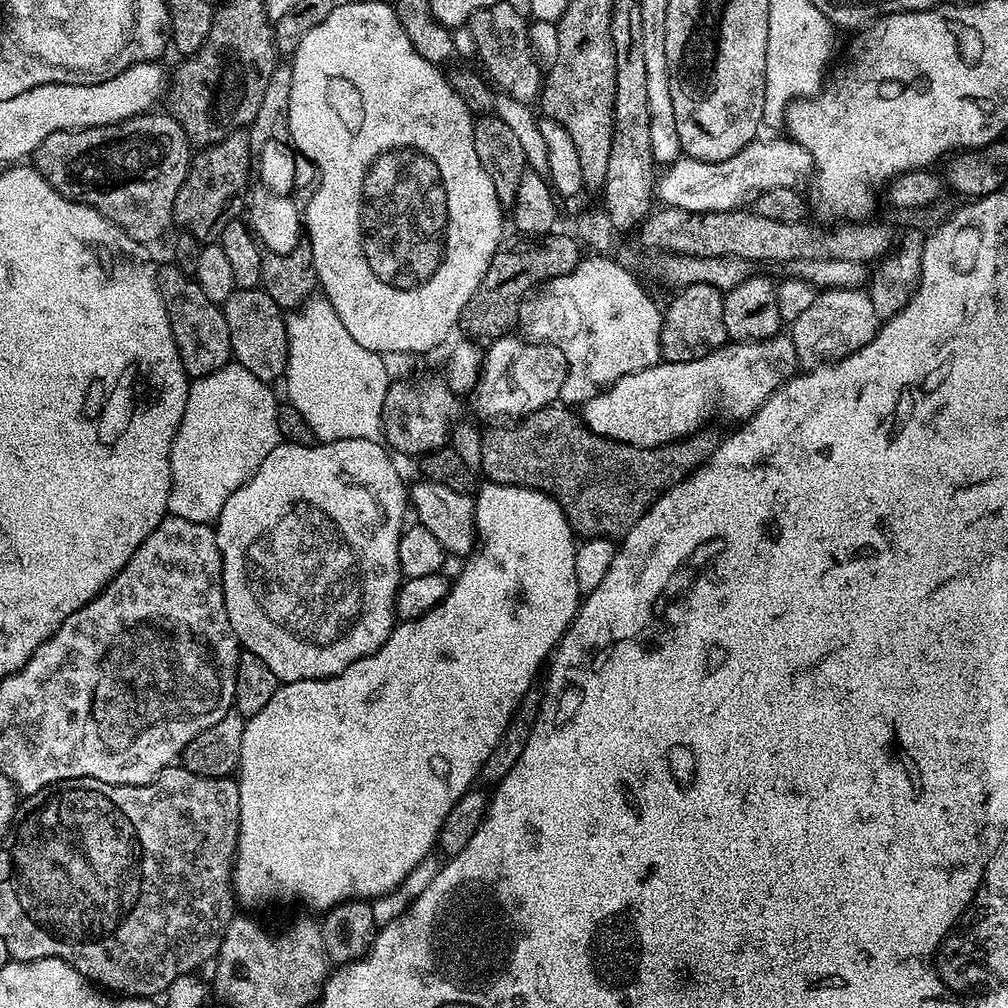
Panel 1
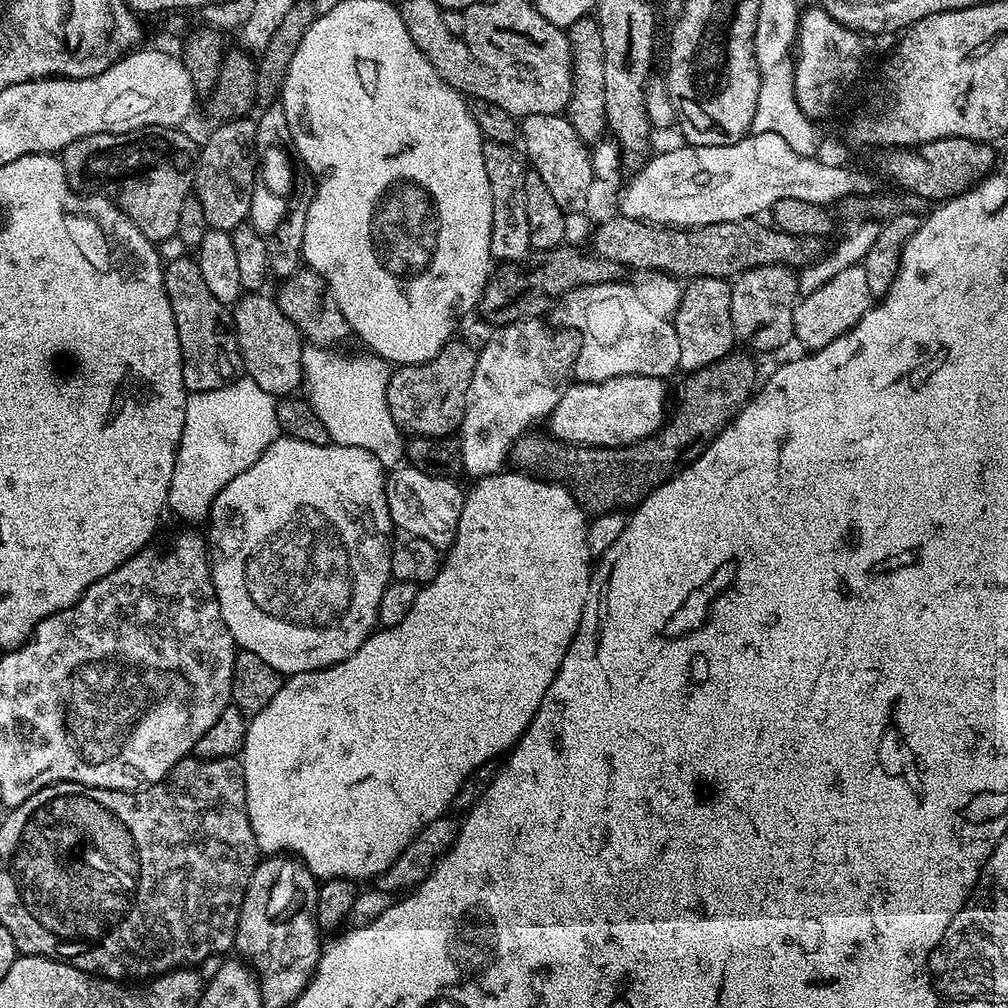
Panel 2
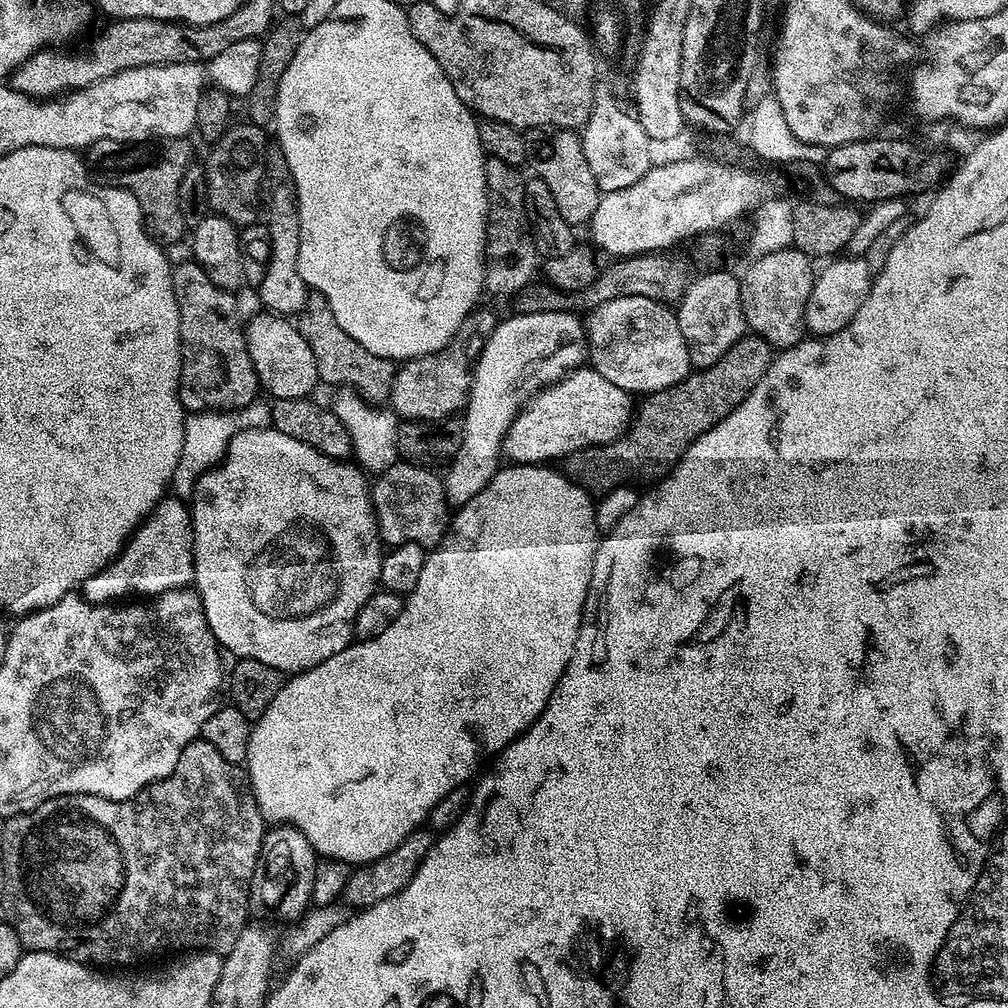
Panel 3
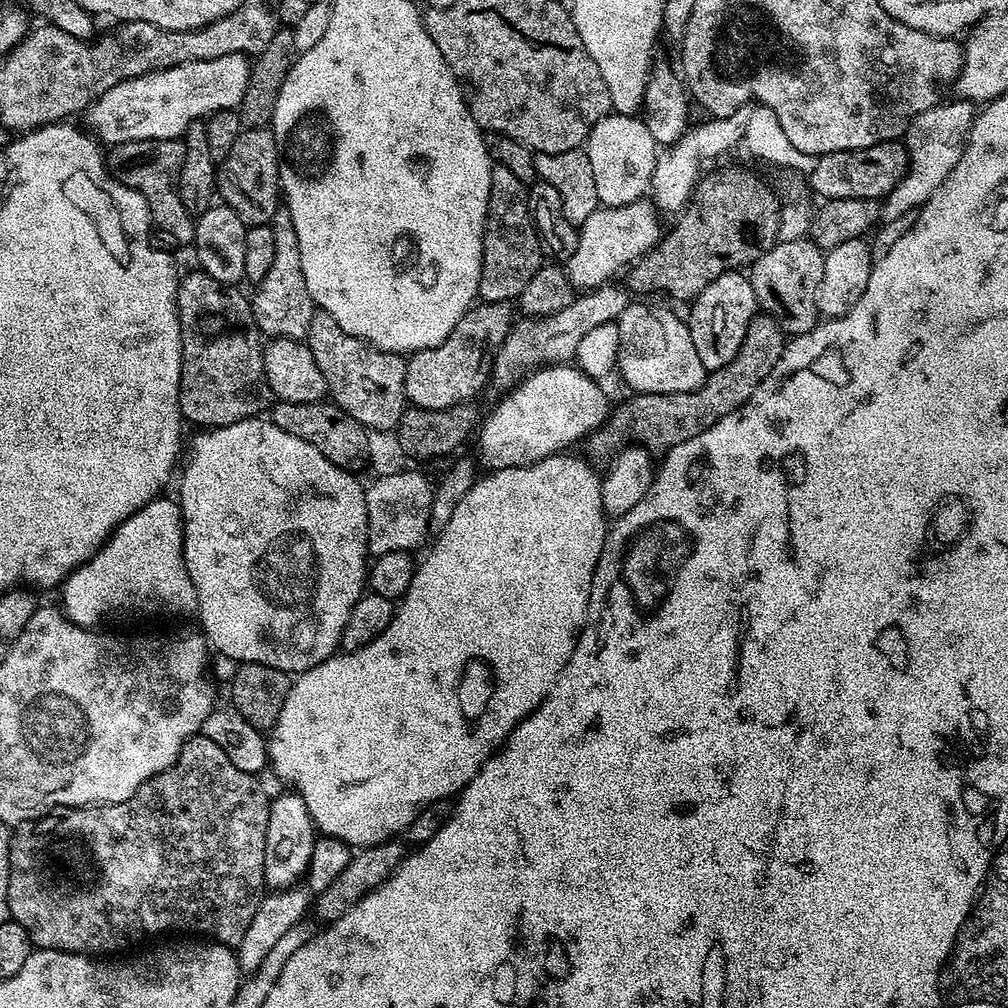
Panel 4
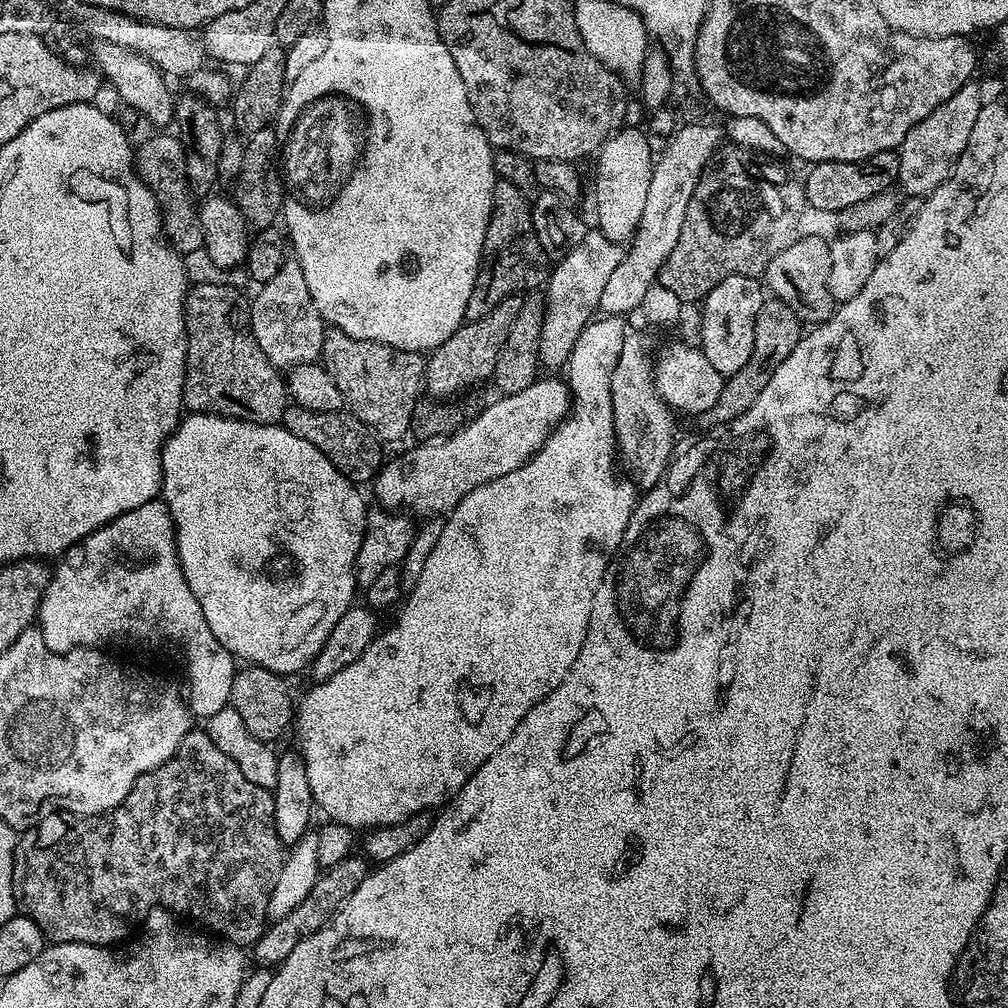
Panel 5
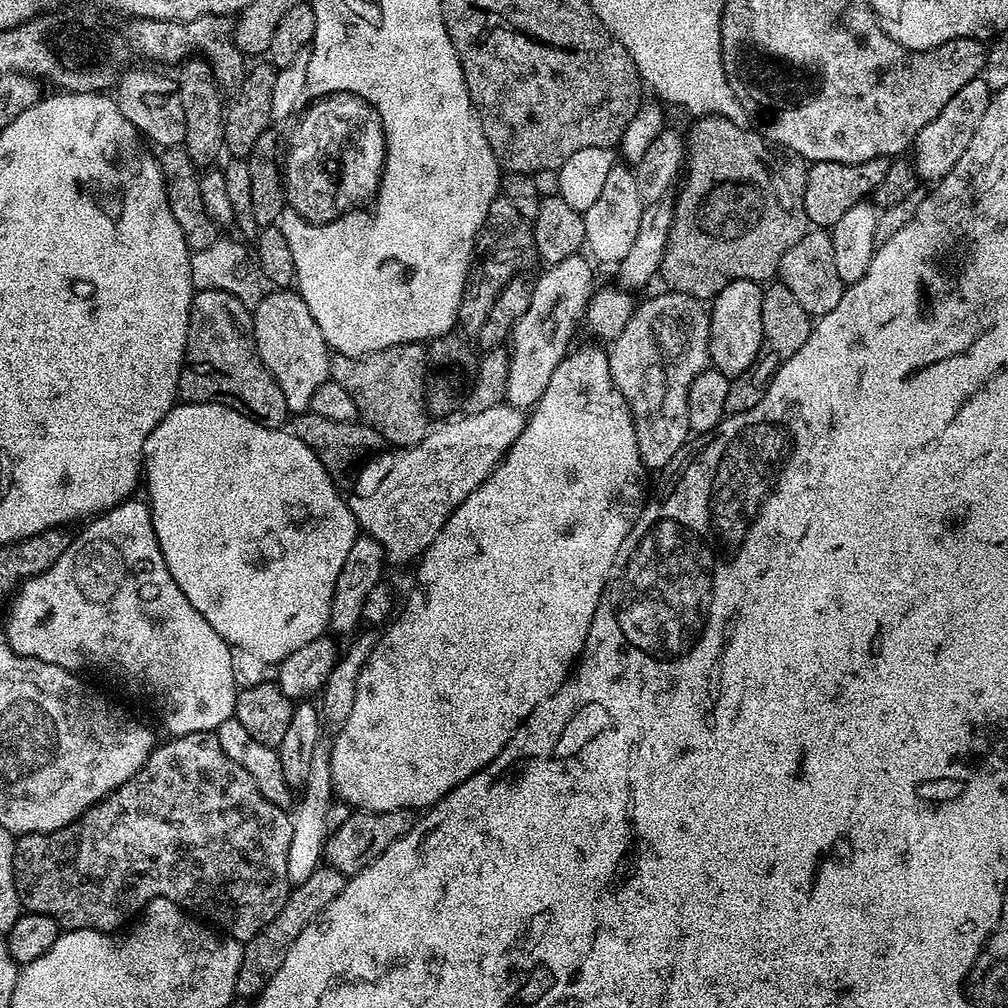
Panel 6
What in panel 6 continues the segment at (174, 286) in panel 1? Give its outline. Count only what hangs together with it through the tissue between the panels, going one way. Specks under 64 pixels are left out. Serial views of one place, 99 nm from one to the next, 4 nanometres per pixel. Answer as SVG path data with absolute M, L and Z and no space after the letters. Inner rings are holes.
M206 288L193 295L184 354L186 359L180 370L178 389L181 401L189 404L221 404L233 408L235 412L241 412L243 416L249 416L251 420L259 422L263 428L285 427L290 416L286 398L282 398L282 390L278 390L278 382L272 377L256 349L252 312L245 304L238 302L234 294Z

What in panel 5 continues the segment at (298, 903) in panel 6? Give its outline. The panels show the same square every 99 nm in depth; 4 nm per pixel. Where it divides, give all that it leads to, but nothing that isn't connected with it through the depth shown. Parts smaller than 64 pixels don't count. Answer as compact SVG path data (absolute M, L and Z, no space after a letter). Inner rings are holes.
M360 854L347 856L345 860L338 862L338 866L323 869L314 882L314 890L310 890L310 894L306 894L304 901L299 906L294 906L294 910L290 910L290 914L286 914L286 918L273 921L256 940L256 943L251 945L251 959L253 956L257 960L255 963L260 966L279 966L288 957L290 950L294 950L294 946L298 946L298 942L303 936L314 934L319 928L332 921L332 917L346 902L346 898L350 898L350 894L354 894L354 890L358 890L358 886L362 886L369 871L369 861Z

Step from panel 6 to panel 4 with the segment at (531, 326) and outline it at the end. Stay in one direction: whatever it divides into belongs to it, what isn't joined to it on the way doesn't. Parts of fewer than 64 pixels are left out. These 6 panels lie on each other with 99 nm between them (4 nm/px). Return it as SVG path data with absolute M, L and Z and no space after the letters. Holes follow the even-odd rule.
M641 198L620 207L599 207L584 224L579 225L578 246L566 260L567 278L576 290L601 288L609 283L616 271L627 269L644 253L656 247L662 236L662 227L656 221L657 213L651 199Z

